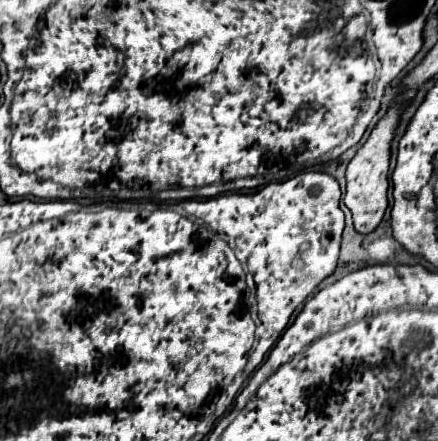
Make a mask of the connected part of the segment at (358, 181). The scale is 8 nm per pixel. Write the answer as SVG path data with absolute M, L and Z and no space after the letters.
M392 104L388 114L376 124L368 142L356 152L346 170L346 198L344 204L350 208L354 218L354 230L360 234L370 234L382 222L386 212L386 190L388 190L388 166L390 166L390 142L394 138L394 130L398 124L398 106Z

